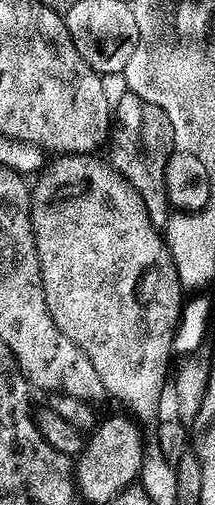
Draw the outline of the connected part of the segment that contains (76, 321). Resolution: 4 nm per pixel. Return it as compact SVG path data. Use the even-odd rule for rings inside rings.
M69 153L59 154L57 157L43 166L40 174L33 180L32 190L28 195L28 214L30 216L30 229L34 237L34 249L37 255L37 274L41 279L41 294L47 313L72 341L72 345L78 347L82 356L89 361L92 369L96 371L96 377L100 377L102 391L110 394L118 403L123 403L125 410L131 416L139 420L148 415L153 416L158 406L158 396L164 386L162 371L158 366L162 363L162 322L166 319L166 311L162 308L162 295L158 290L162 287L162 271L158 268L158 249L160 253L160 239L150 229L150 223L146 220L143 209L136 203L131 188L125 182L120 181L119 176L105 162L97 159L97 154L72 155Z

